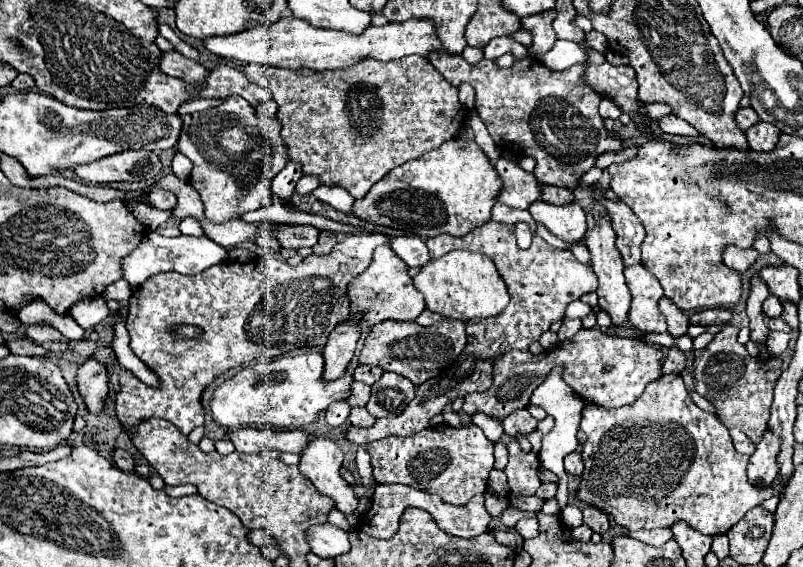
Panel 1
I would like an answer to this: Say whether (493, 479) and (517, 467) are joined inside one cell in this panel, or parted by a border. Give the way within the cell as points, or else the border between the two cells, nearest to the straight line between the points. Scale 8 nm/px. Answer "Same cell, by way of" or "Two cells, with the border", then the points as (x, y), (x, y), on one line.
Two cells, with the border (503, 470), (507, 476), (507, 483), (509, 486), (510, 494)

